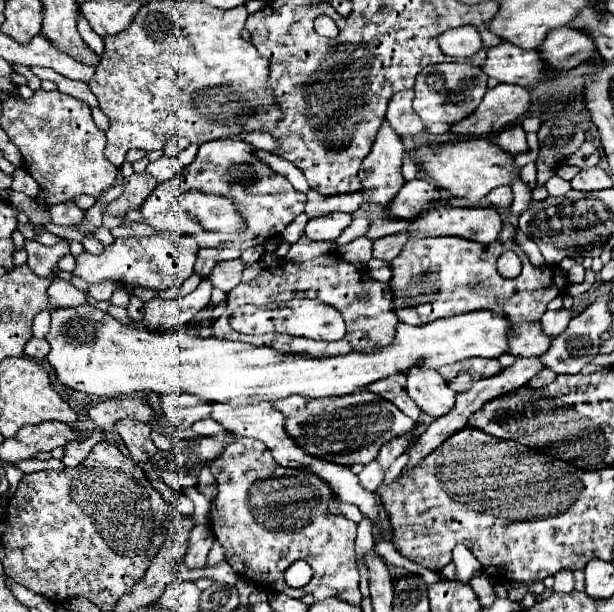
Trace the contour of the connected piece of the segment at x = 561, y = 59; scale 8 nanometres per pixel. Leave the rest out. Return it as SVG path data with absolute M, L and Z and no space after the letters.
M562 26L550 30L542 46L538 46L538 52L546 58L546 66L554 66L554 70L570 70L586 62L586 58L592 58L596 48L584 32Z

